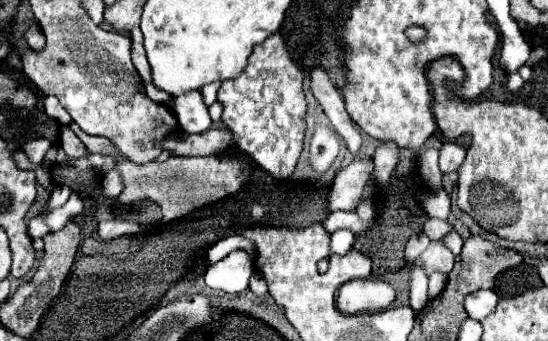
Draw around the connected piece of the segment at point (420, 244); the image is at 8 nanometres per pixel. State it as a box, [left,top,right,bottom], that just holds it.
[406,235,430,259]

